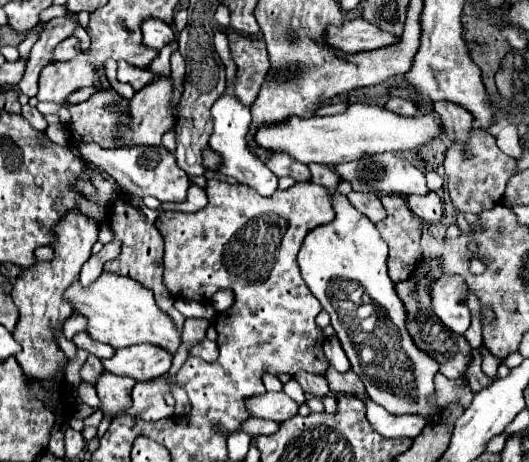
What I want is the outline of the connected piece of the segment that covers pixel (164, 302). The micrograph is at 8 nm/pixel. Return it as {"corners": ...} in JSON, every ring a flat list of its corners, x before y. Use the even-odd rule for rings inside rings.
{"corners":[[117,197,111,205,111,209,115,209,113,213,113,229,115,229,115,239,123,243,123,249,121,249,121,255,115,259,115,261,109,261,105,265,103,271,107,273,115,273,115,275,123,275,123,277,129,277,129,279,135,279,137,283,141,283,143,287,151,289,155,293,155,303,157,307,171,317,173,325,177,327,177,331,181,333,183,331,183,321,185,317,173,307,173,295,167,291,165,283,163,283,163,241,161,241,161,235,159,231,153,227,153,223,145,223,143,217,139,215,139,209,133,207,127,197]]}

